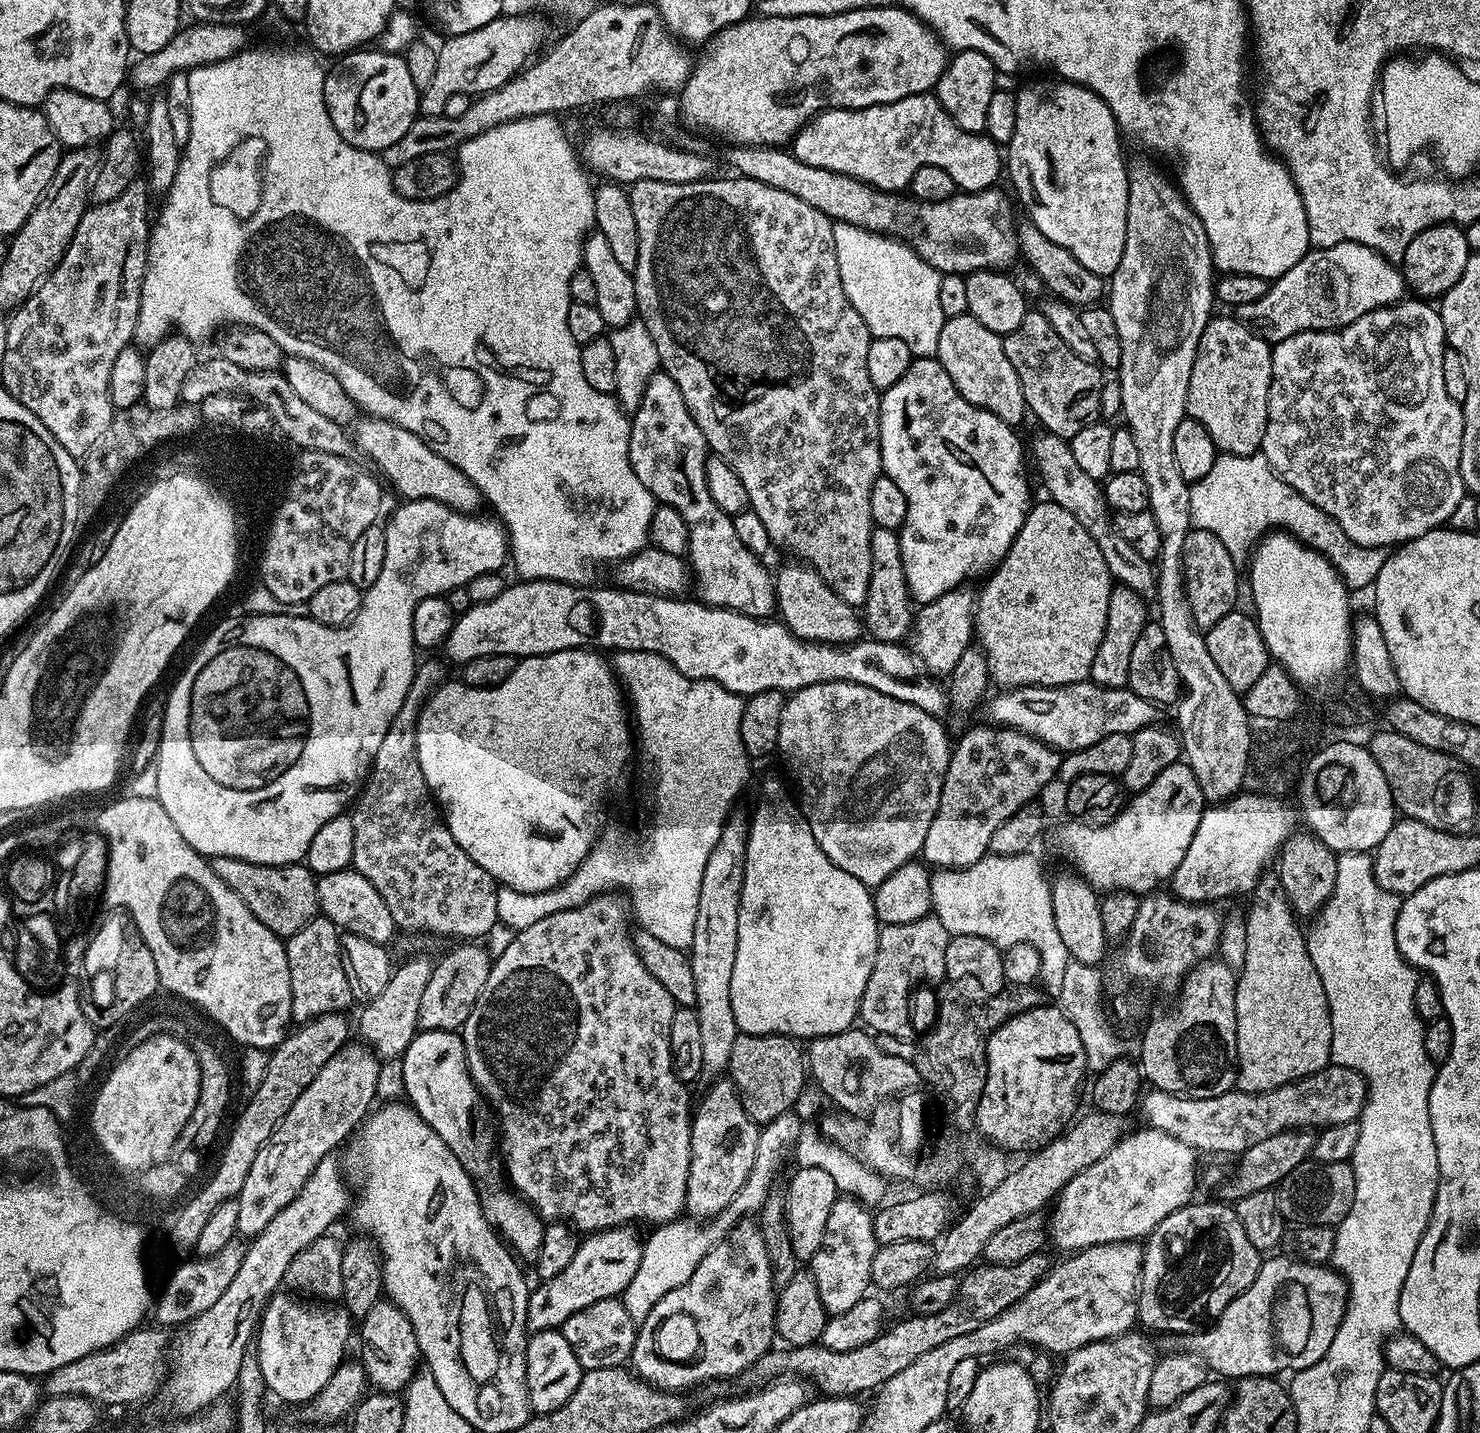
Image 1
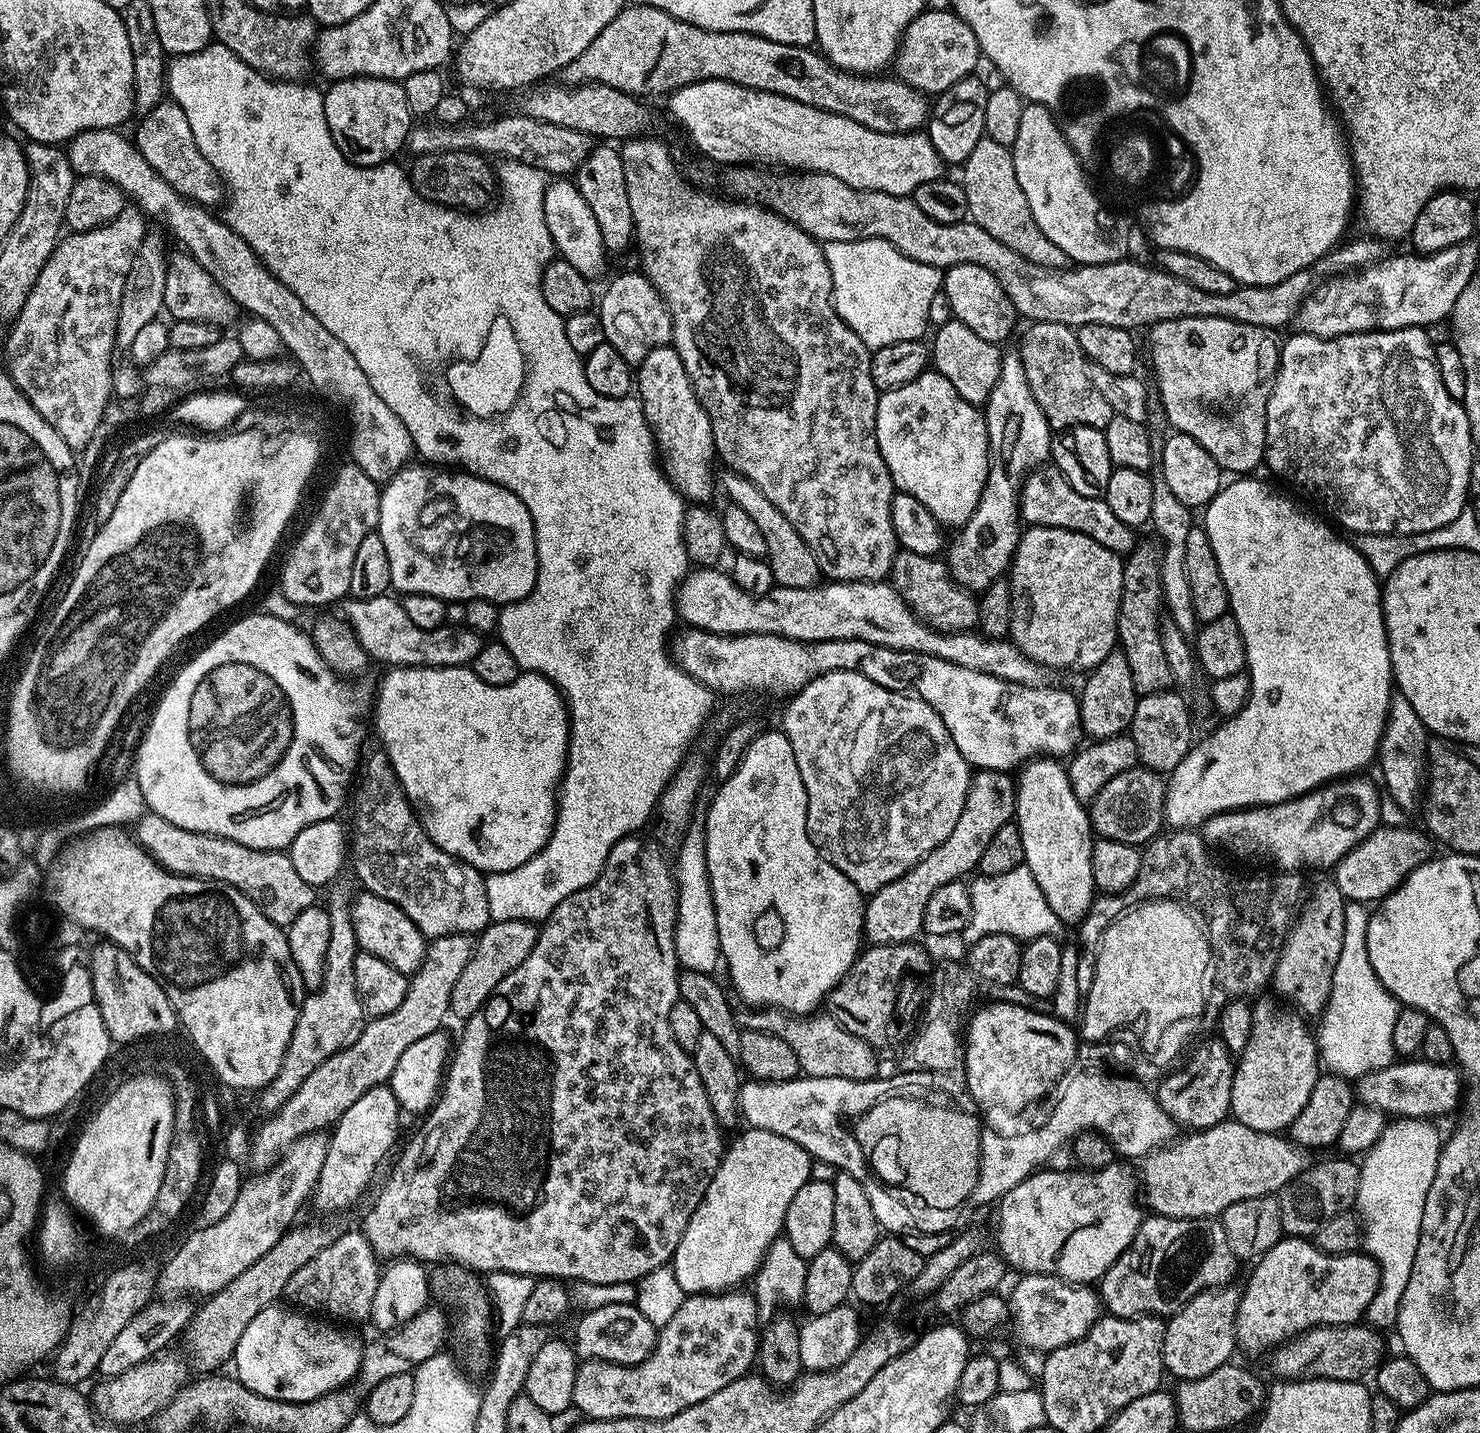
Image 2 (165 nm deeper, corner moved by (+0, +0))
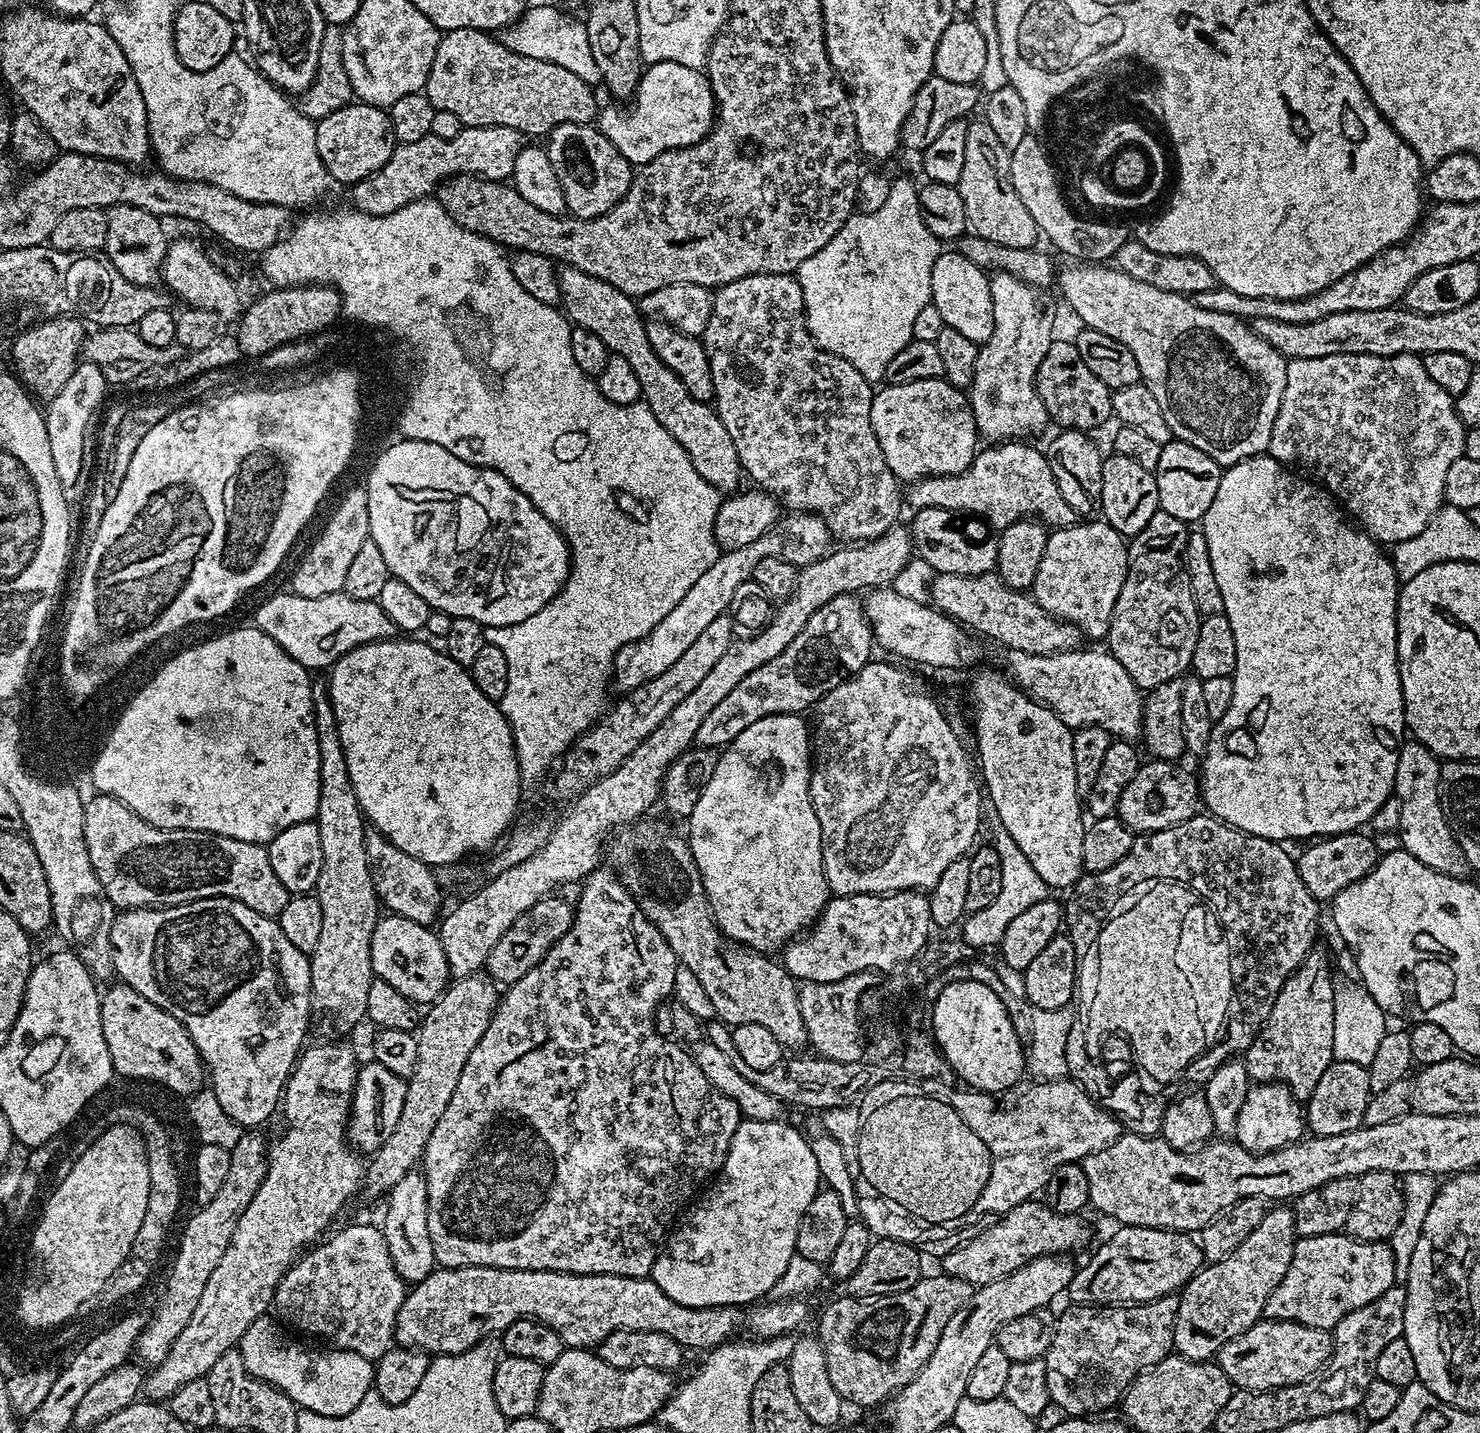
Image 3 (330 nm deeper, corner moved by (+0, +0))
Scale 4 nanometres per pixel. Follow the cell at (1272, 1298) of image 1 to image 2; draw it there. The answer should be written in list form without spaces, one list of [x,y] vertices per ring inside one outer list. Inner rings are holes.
[[[1285,1235],[1253,1268],[1248,1285],[1243,1285],[1236,1315],[1239,1351],[1252,1356],[1285,1344],[1307,1328],[1357,1323],[1374,1302],[1380,1285],[1380,1267],[1371,1256],[1360,1252],[1328,1256],[1303,1236]]]

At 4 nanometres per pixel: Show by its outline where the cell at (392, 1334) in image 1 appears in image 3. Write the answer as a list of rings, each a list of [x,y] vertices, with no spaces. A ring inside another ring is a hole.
[[[413,1170],[402,1174],[402,1179],[387,1192],[387,1200],[388,1209],[384,1212],[382,1231],[390,1250],[390,1262],[394,1262],[394,1270],[398,1270],[405,1282],[417,1284],[437,1267],[434,1242],[430,1242],[428,1195],[423,1171]]]

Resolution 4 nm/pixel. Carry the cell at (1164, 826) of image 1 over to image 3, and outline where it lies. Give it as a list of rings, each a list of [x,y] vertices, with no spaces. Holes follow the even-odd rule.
[[[1267,454],[1251,456],[1237,464],[1227,465],[1221,471],[1220,481],[1218,482],[1218,494],[1214,494],[1214,502],[1210,502],[1210,510],[1206,510],[1202,521],[1202,531],[1206,538],[1206,546],[1210,546],[1210,562],[1214,566],[1214,579],[1218,581],[1218,586],[1222,590],[1222,602],[1224,603],[1223,616],[1230,622],[1230,630],[1234,630],[1234,647],[1238,649],[1236,668],[1231,674],[1232,681],[1234,682],[1234,698],[1230,702],[1230,707],[1227,708],[1226,714],[1222,714],[1222,718],[1213,723],[1212,737],[1208,743],[1208,749],[1204,751],[1202,757],[1204,773],[1199,773],[1198,783],[1202,793],[1203,807],[1211,815],[1215,816],[1217,820],[1223,820],[1231,828],[1237,828],[1240,832],[1254,834],[1258,838],[1266,838],[1267,840],[1277,842],[1289,842],[1288,840],[1312,842],[1317,838],[1327,838],[1329,836],[1337,836],[1343,832],[1355,832],[1363,829],[1365,825],[1375,818],[1379,808],[1394,796],[1396,771],[1398,770],[1398,754],[1400,753],[1400,745],[1405,743],[1406,740],[1404,695],[1402,694],[1398,650],[1396,649],[1396,607],[1398,606],[1402,584],[1396,578],[1396,571],[1392,565],[1391,555],[1377,541],[1373,540],[1367,532],[1361,530],[1355,523],[1349,522],[1346,519],[1341,505],[1327,488],[1313,482],[1311,479],[1305,478],[1303,475],[1297,474],[1295,471],[1289,470],[1285,465],[1279,464],[1272,456]]]

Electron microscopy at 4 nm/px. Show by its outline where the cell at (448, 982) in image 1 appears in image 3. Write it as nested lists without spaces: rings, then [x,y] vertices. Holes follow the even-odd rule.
[[[549,894],[543,900],[539,900],[533,908],[526,910],[526,914],[519,916],[514,926],[510,926],[510,930],[506,930],[502,938],[498,938],[498,946],[490,950],[486,972],[497,985],[507,986],[518,982],[518,978],[522,978],[522,974],[538,966],[538,962],[542,962],[542,958],[552,949],[554,942],[558,942],[558,938],[562,938],[562,934],[570,930],[574,915],[573,905],[569,901],[567,904],[562,897],[556,895]]]

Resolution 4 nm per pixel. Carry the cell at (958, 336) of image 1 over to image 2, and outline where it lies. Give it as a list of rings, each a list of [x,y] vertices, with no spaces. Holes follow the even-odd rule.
[[[955,318],[939,325],[935,332],[936,337],[930,340],[930,360],[935,371],[941,372],[946,382],[950,382],[950,386],[954,386],[954,390],[966,398],[966,402],[977,406],[987,404],[990,390],[994,390],[994,382],[998,382],[1000,377],[1001,345],[986,342],[986,338],[978,338],[970,326]]]

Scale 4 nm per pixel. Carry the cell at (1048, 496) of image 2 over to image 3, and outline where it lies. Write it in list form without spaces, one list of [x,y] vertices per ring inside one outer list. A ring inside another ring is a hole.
[[[1000,442],[995,446],[981,447],[972,464],[966,466],[958,474],[949,476],[927,476],[921,480],[913,480],[906,488],[906,504],[909,509],[941,508],[957,514],[969,512],[972,516],[981,516],[988,524],[993,524],[996,530],[1010,526],[1019,520],[1035,518],[1049,529],[1068,528],[1077,523],[1078,517],[1074,510],[1062,498],[1062,490],[1058,490],[1058,482],[1054,478],[1054,470],[1050,470],[1050,462],[1043,451],[1031,448],[1028,442]]]

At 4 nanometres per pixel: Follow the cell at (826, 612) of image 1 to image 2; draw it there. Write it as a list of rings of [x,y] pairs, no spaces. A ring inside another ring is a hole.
[[[731,470],[725,473],[724,492],[729,496],[727,499],[731,503],[742,506],[742,510],[746,510],[746,514],[750,514],[750,519],[757,524],[758,530],[762,530],[762,538],[766,538],[766,550],[768,551],[766,559],[774,574],[776,584],[781,588],[817,587],[822,576],[818,562],[810,546],[806,546],[802,534],[798,534],[794,526],[790,526],[786,514],[782,514],[782,510],[778,510],[778,506],[774,506],[774,502],[770,502],[770,498],[766,498],[766,494],[762,494],[762,490],[758,490],[758,486],[750,482],[750,478]]]

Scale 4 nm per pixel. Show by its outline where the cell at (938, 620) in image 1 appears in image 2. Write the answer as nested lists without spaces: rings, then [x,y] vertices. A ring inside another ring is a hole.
[[[1005,351],[1000,358],[1000,377],[994,382],[994,390],[990,390],[990,398],[982,408],[986,430],[988,431],[988,478],[982,492],[982,498],[974,510],[974,514],[963,528],[951,537],[950,547],[946,552],[946,563],[952,571],[956,583],[976,594],[983,594],[995,580],[1001,579],[1009,571],[1012,556],[1020,541],[1022,524],[1020,518],[1020,490],[1024,480],[1031,472],[1035,472],[1051,457],[1054,429],[1046,422],[1046,414],[1034,402],[1034,394],[1030,394],[1030,382],[1026,382],[1026,374],[1022,366],[1019,351]]]

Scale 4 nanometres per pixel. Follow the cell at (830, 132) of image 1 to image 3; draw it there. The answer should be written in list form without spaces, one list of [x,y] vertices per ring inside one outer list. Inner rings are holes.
[[[658,62],[647,65],[643,69],[640,83],[635,95],[627,106],[612,102],[609,108],[601,107],[598,112],[598,127],[616,149],[630,161],[633,166],[639,166],[658,158],[658,154],[669,152],[675,148],[685,148],[697,144],[703,136],[712,131],[714,123],[714,101],[712,87],[707,75],[699,68],[682,66],[678,62]]]

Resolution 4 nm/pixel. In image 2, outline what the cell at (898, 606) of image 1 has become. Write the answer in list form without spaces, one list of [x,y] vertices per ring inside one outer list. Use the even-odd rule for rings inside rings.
[[[897,551],[892,563],[890,583],[924,623],[940,632],[970,632],[979,625],[980,606],[977,597],[963,584],[956,583],[943,559]]]

